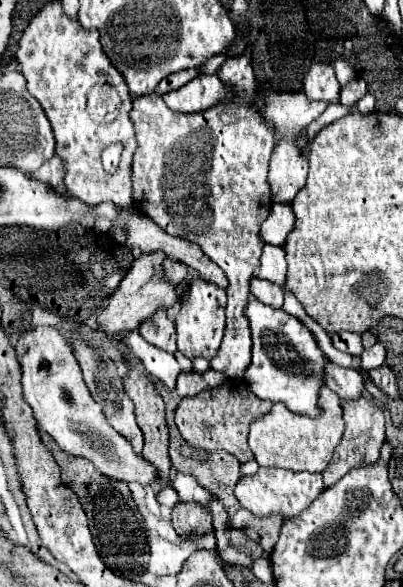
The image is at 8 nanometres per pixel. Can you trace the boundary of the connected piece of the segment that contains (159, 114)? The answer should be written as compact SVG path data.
M248 55L228 57L218 69L218 77L236 91L232 103L212 107L204 113L182 115L166 107L160 93L150 93L136 97L132 101L130 121L134 123L138 147L132 159L132 185L134 185L134 207L144 211L158 227L166 233L190 239L202 247L202 251L226 273L228 277L228 307L226 307L226 335L210 367L214 371L226 373L230 379L242 379L242 371L250 365L250 323L246 323L246 303L250 299L250 279L260 267L262 239L260 225L270 213L272 195L268 185L268 163L274 149L272 129L262 123L262 117L250 111L250 95L254 95L254 71L252 59Z

